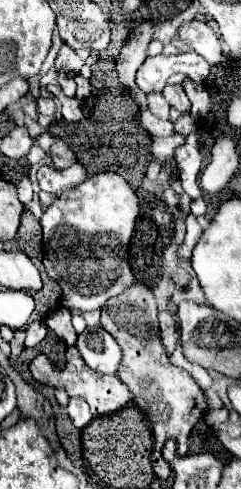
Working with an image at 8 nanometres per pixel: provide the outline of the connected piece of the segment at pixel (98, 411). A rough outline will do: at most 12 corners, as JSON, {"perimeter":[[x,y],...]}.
{"perimeter":[[76,348],[64,366],[38,354],[32,378],[88,402],[94,416],[130,406],[116,376],[94,374]]}

